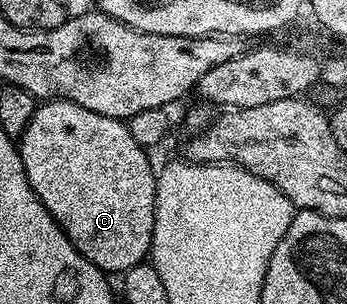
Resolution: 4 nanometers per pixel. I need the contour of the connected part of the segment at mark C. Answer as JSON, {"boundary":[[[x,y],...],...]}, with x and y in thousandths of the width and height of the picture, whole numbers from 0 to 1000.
{"boundary":[[[147,326],[98,349],[95,382],[84,388],[72,414],[72,434],[55,451],[55,493],[86,622],[104,635],[112,661],[124,661],[124,674],[141,691],[147,714],[159,714],[159,727],[176,743],[182,766],[205,793],[205,806],[216,806],[228,836],[251,845],[251,859],[262,859],[288,891],[305,898],[323,898],[323,891],[357,898],[375,891],[389,872],[421,862],[441,809],[452,582],[447,549],[429,539],[432,500],[406,484],[401,464],[389,464],[389,451],[378,451],[369,401],[297,385],[285,372],[262,372],[262,359],[239,359],[239,345],[216,345],[190,326]]]}

